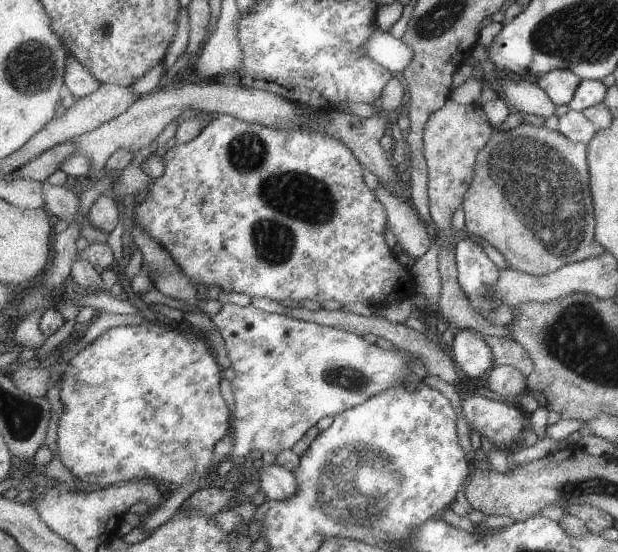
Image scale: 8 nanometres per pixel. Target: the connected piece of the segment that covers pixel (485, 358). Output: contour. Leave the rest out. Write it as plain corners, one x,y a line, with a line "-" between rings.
462,330
456,335
450,346
454,362
461,367
469,377
481,380
494,366
494,353
491,346
486,346
482,333
474,330

